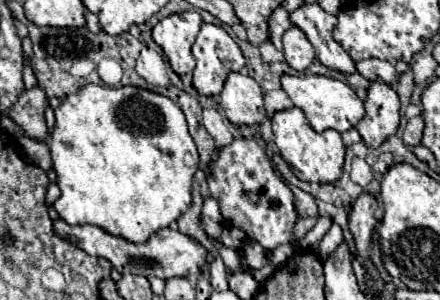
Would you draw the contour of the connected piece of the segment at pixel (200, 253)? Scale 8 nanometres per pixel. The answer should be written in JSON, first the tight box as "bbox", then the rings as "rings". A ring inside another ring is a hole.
{"bbox":[54,220,206,280],"rings":[[[56,220],[54,228],[58,232],[58,236],[70,240],[72,244],[76,244],[78,248],[86,250],[92,256],[102,256],[106,260],[110,260],[110,264],[120,272],[120,274],[144,274],[144,276],[158,276],[162,280],[168,280],[172,276],[198,276],[200,274],[200,266],[206,262],[206,250],[202,246],[198,246],[192,238],[180,234],[178,230],[158,230],[156,234],[152,234],[148,238],[148,242],[142,244],[134,244],[128,242],[120,236],[108,234],[106,230],[98,228],[98,226],[70,226],[64,220]]]}

